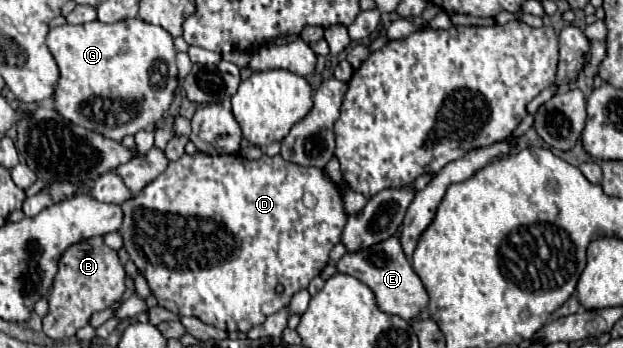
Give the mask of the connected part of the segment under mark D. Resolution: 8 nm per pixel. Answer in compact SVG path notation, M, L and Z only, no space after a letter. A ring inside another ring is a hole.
M197 152L195 156L183 156L177 162L171 162L169 168L161 174L163 178L167 178L167 186L159 180L147 184L139 196L133 196L131 202L123 202L123 226L121 226L121 236L125 240L125 250L129 252L131 260L135 262L135 266L139 268L141 274L145 274L147 284L153 292L153 296L157 298L159 306L179 314L179 316L195 316L205 324L211 324L219 330L229 330L229 320L231 320L231 332L239 330L239 332L249 332L253 326L259 326L265 322L265 318L269 314L273 314L275 310L281 310L283 306L289 304L291 296L295 292L299 292L301 288L307 288L307 284L327 266L329 262L329 252L333 250L333 246L341 240L341 230L343 230L343 222L347 222L347 214L343 208L343 200L339 194L339 188L329 180L329 176L325 174L325 170L315 170L315 168L303 168L297 166L293 162L283 160L281 156L261 156L259 160L245 160L239 154L227 154L227 156L209 156L203 152ZM277 284L283 284L283 292L279 294L275 290Z

